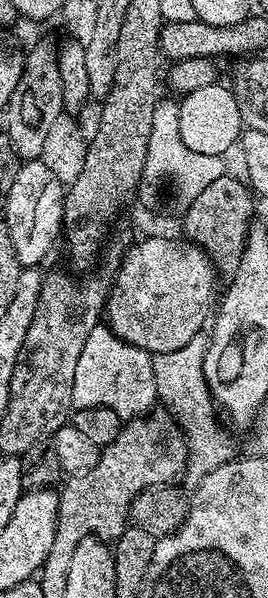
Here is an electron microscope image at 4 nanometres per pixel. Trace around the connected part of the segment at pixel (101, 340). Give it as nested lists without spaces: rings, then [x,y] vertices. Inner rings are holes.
[[[107,326],[90,330],[78,366],[74,370],[72,402],[76,408],[106,406],[121,418],[139,418],[157,407],[158,389],[155,386],[152,356],[138,346],[130,346]]]

